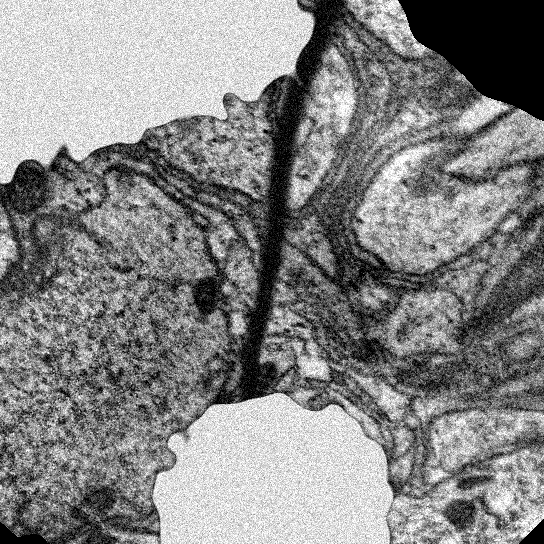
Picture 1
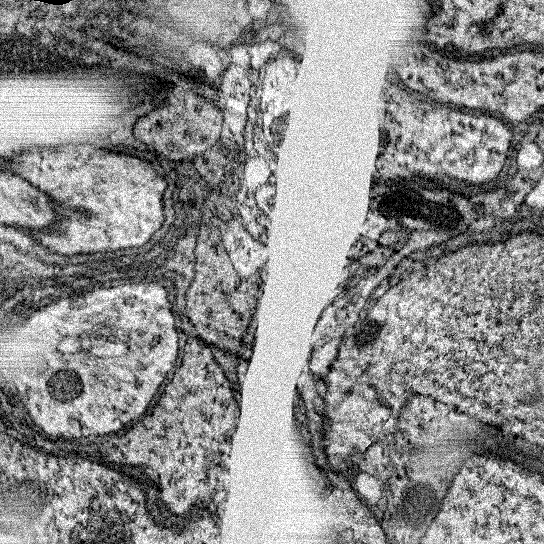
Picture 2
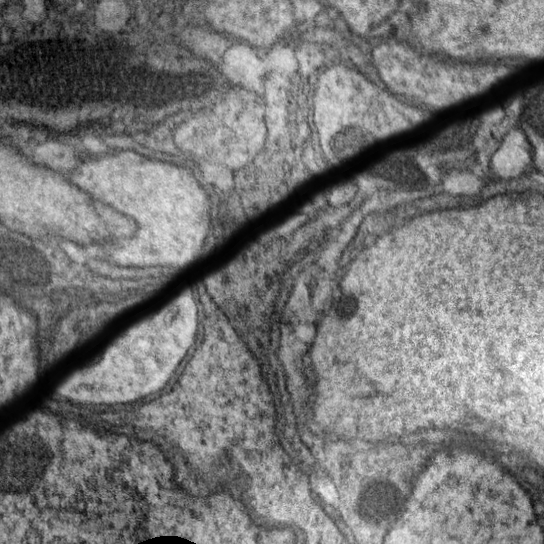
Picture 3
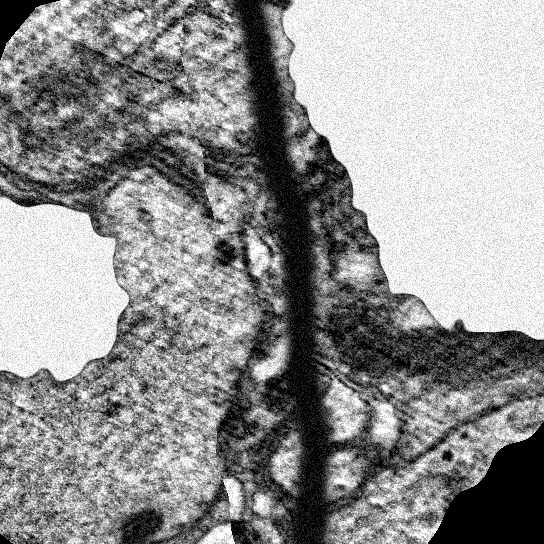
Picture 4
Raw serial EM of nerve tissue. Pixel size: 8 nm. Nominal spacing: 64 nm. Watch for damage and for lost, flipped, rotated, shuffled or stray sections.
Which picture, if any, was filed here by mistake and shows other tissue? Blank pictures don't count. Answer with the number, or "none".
none

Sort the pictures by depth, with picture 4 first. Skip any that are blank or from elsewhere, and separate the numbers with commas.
4, 1, 2, 3

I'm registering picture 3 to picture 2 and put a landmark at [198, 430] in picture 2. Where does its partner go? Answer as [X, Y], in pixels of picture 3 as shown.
[220, 412]

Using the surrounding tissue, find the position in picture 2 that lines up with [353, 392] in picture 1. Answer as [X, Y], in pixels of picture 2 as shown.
[256, 125]

